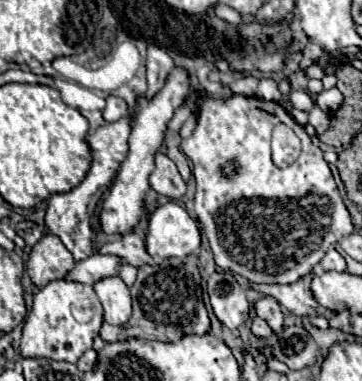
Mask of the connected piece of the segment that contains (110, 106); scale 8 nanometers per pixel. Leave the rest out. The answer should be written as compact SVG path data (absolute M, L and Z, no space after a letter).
M109 96L107 100L107 106L103 110L103 118L107 122L117 122L119 118L125 118L129 114L129 108L127 108L127 102L119 96Z

